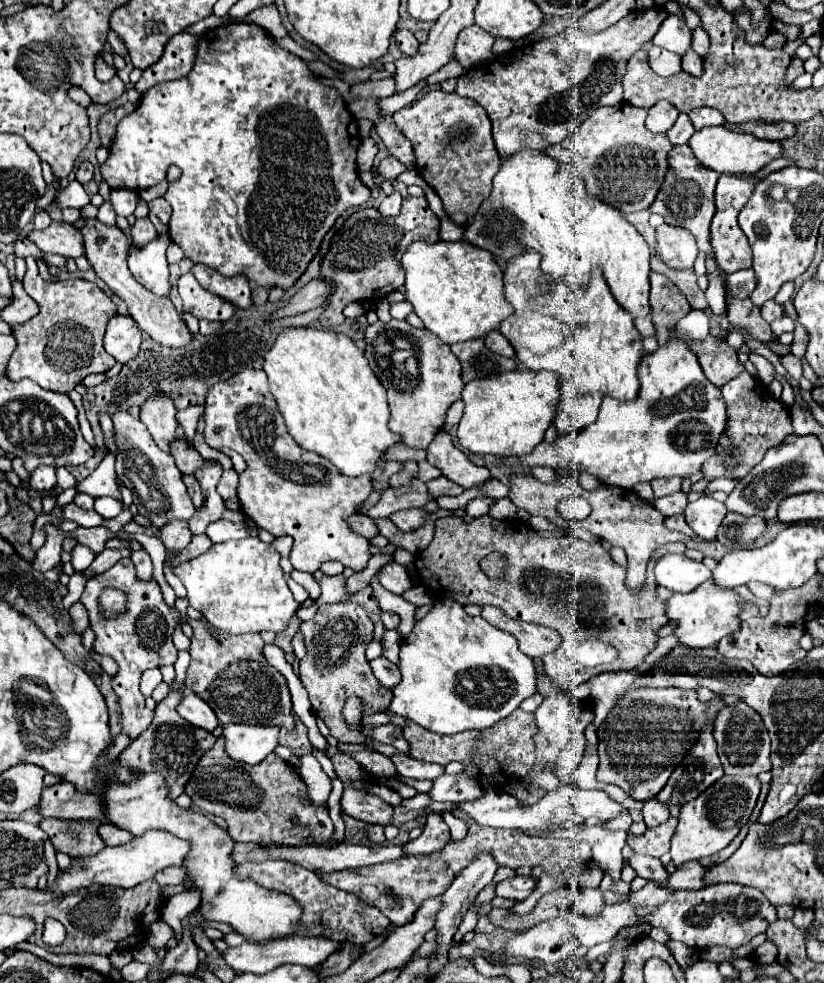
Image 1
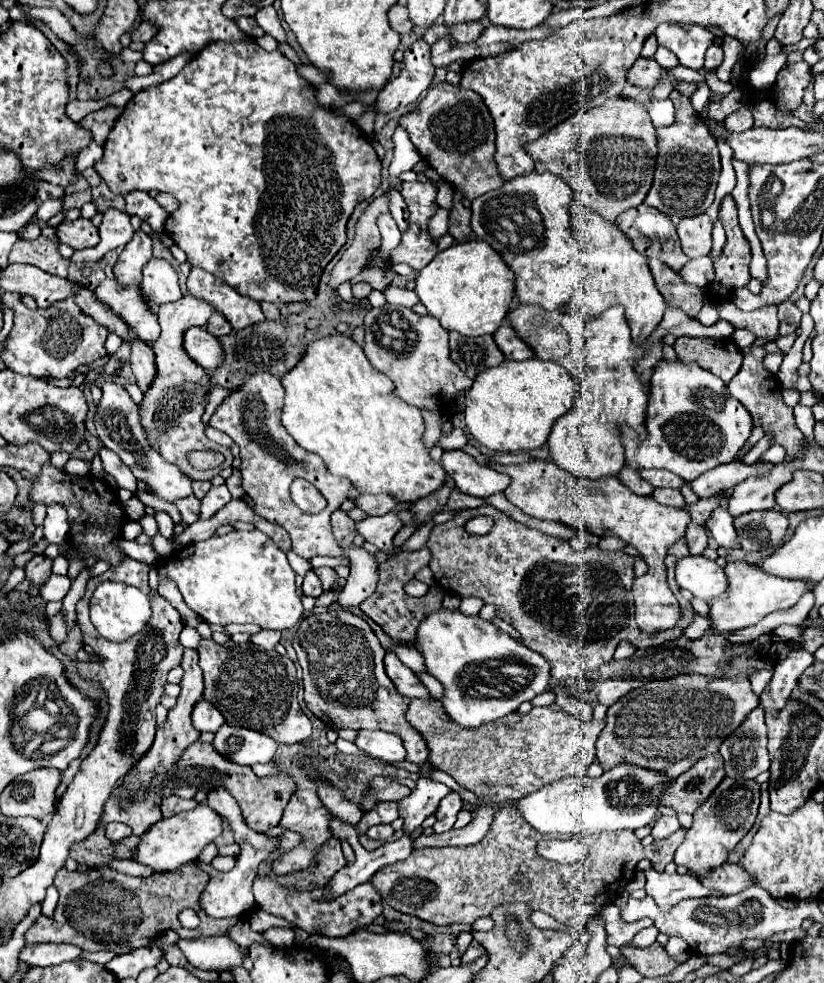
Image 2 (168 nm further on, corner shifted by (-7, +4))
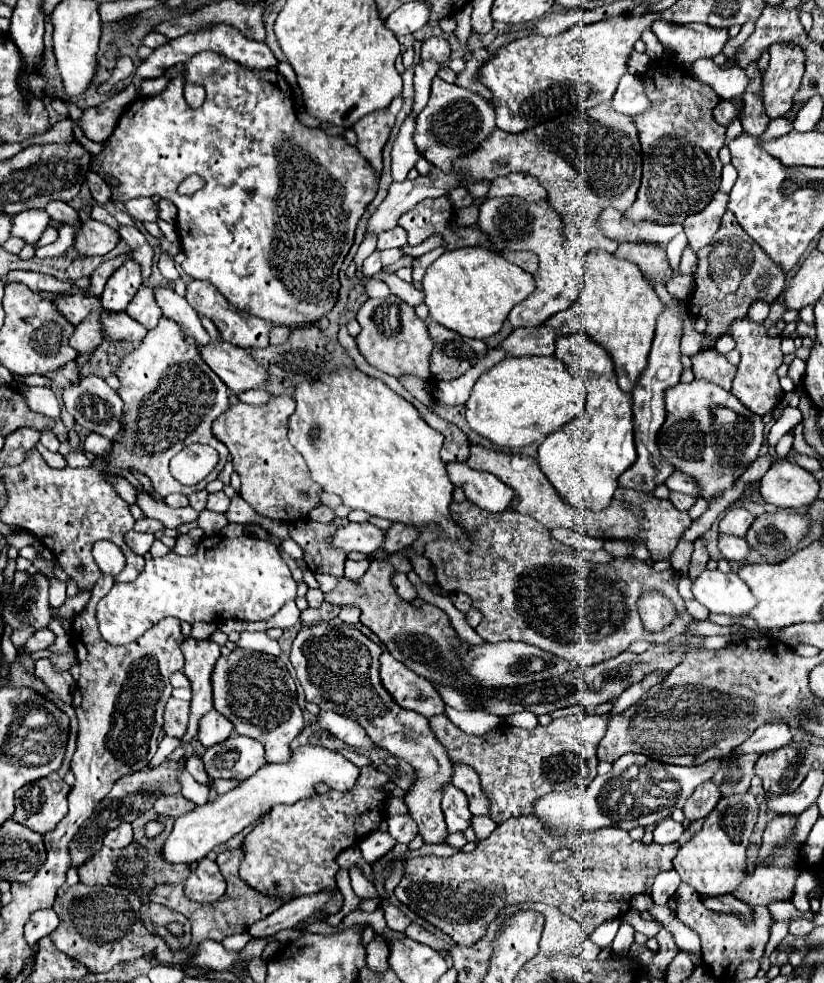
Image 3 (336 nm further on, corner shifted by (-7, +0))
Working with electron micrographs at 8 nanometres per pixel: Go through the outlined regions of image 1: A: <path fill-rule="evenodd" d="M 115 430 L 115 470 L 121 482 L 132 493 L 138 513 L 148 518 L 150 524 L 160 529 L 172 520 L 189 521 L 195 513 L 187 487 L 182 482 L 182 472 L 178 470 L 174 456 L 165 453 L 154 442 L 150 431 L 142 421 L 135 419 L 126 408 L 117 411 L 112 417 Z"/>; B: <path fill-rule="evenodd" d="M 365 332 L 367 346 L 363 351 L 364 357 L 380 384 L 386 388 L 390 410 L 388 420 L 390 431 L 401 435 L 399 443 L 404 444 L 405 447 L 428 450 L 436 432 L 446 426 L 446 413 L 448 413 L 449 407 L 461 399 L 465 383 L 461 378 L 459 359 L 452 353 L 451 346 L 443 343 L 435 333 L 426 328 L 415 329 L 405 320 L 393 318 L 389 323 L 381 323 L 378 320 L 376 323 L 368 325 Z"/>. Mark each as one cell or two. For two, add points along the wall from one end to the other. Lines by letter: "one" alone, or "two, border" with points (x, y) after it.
A: one
B: one

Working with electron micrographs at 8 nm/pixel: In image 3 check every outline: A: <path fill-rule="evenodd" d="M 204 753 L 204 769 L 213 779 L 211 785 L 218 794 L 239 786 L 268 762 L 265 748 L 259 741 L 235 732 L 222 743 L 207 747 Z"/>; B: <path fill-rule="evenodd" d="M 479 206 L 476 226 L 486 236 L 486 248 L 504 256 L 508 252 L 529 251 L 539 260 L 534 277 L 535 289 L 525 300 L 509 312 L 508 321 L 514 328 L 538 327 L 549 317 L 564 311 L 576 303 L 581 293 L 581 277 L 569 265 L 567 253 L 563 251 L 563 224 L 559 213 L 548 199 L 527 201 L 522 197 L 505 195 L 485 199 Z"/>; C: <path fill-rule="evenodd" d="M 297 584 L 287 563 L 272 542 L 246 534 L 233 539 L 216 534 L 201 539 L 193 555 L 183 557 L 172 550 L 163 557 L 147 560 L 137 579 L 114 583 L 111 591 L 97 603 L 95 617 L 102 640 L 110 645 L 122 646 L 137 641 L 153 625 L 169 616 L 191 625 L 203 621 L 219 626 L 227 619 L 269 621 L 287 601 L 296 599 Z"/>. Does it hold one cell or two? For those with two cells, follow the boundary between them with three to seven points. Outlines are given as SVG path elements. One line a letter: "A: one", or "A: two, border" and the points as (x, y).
A: two, border (213, 780), (215, 778), (241, 780)
B: one
C: one

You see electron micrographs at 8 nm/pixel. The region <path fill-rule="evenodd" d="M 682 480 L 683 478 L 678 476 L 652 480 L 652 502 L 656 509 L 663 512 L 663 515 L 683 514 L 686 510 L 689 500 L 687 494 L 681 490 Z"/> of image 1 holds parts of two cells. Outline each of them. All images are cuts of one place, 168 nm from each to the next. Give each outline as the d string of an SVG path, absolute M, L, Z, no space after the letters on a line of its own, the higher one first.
M678 476L653 479L651 482L653 492L652 501L679 492L681 490L682 480L683 478Z
M680 490L673 495L667 495L657 500L653 500L652 502L656 509L663 512L663 515L670 516L675 514L683 514L689 500L687 498L687 494L684 494L683 491Z

